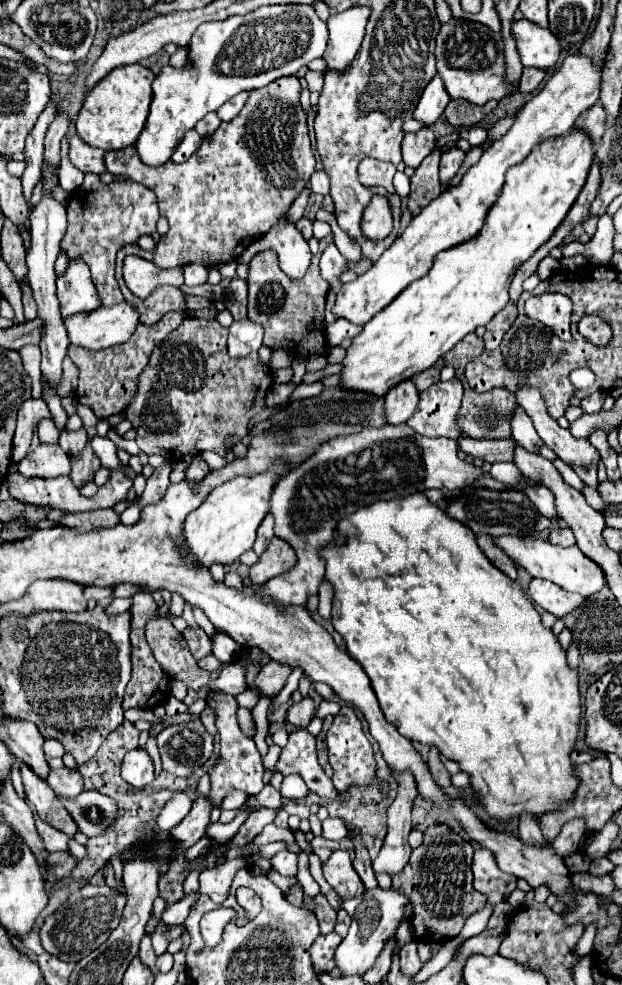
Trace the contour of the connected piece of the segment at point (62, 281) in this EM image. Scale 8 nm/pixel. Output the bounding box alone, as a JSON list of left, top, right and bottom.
[57,264,101,320]

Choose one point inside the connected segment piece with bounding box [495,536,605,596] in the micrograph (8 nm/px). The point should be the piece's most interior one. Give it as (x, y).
(567, 567)

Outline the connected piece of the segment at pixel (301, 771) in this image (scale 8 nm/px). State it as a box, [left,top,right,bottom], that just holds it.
[275,730,335,798]

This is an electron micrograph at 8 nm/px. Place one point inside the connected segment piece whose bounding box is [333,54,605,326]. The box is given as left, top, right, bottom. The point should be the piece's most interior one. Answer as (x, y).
(457, 216)

